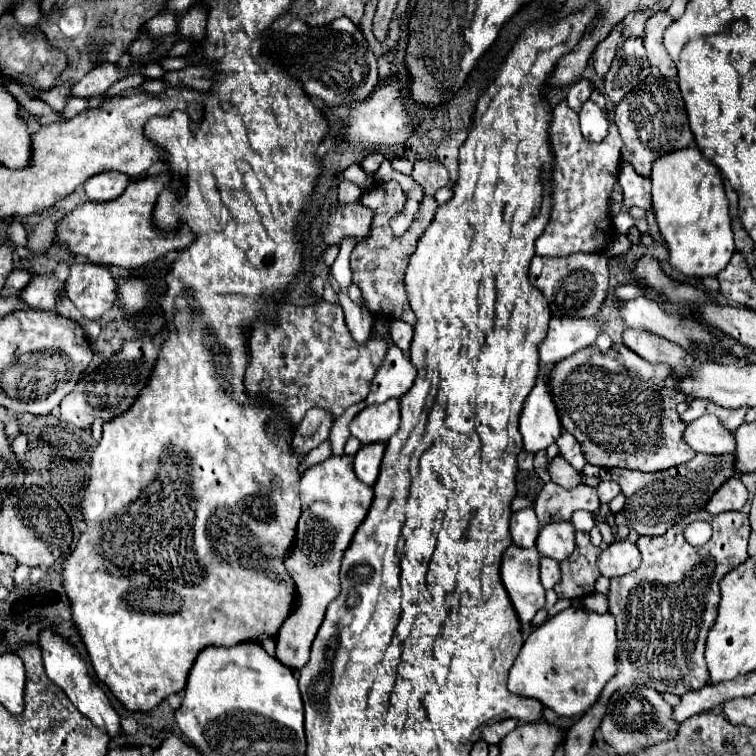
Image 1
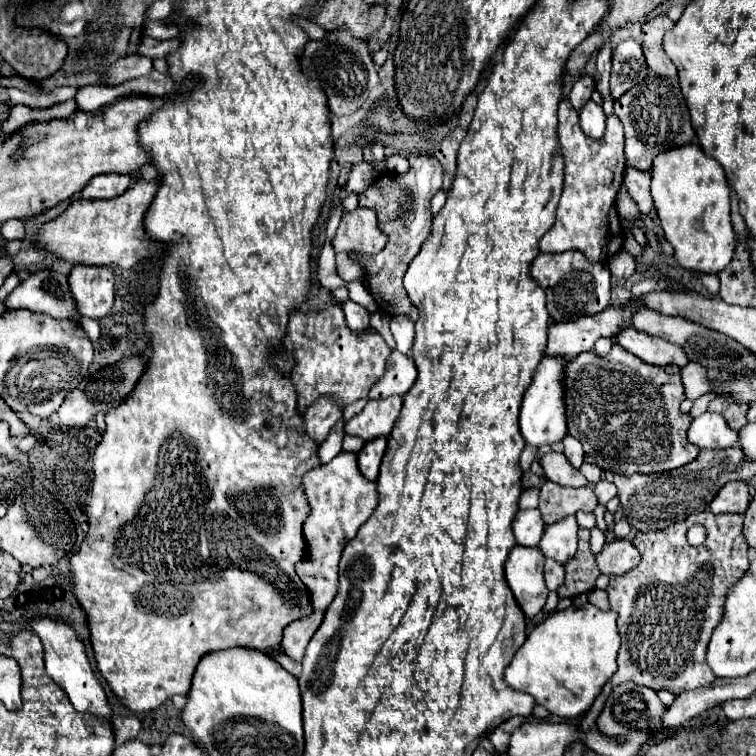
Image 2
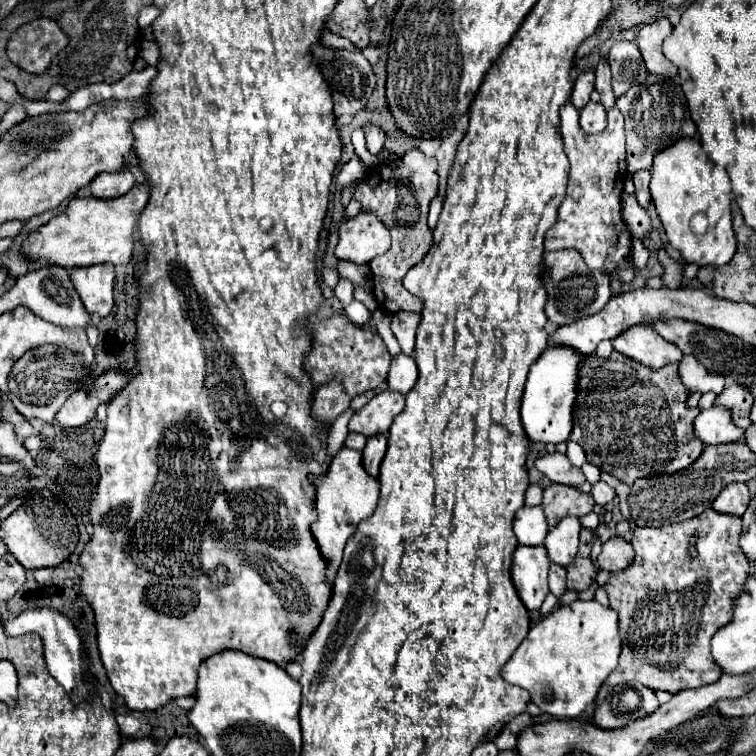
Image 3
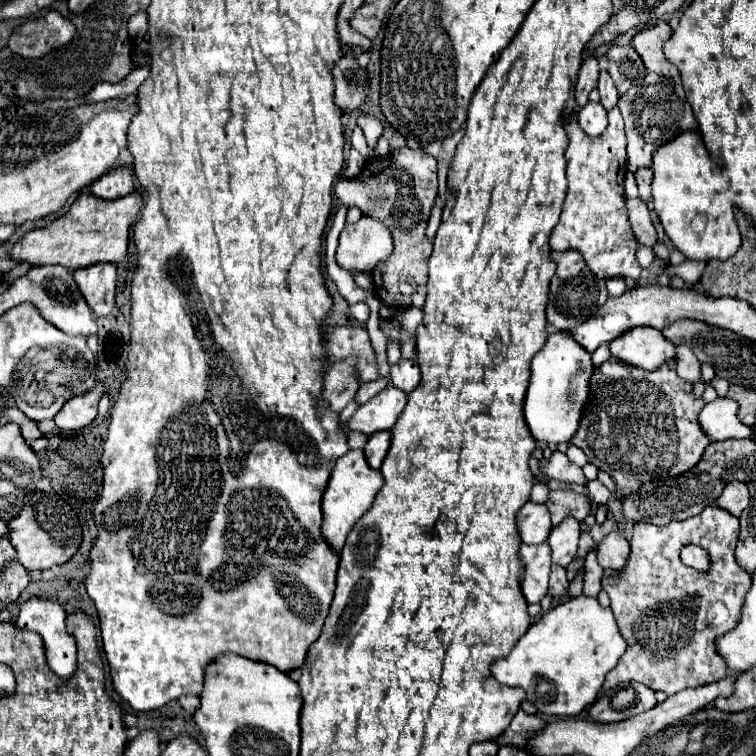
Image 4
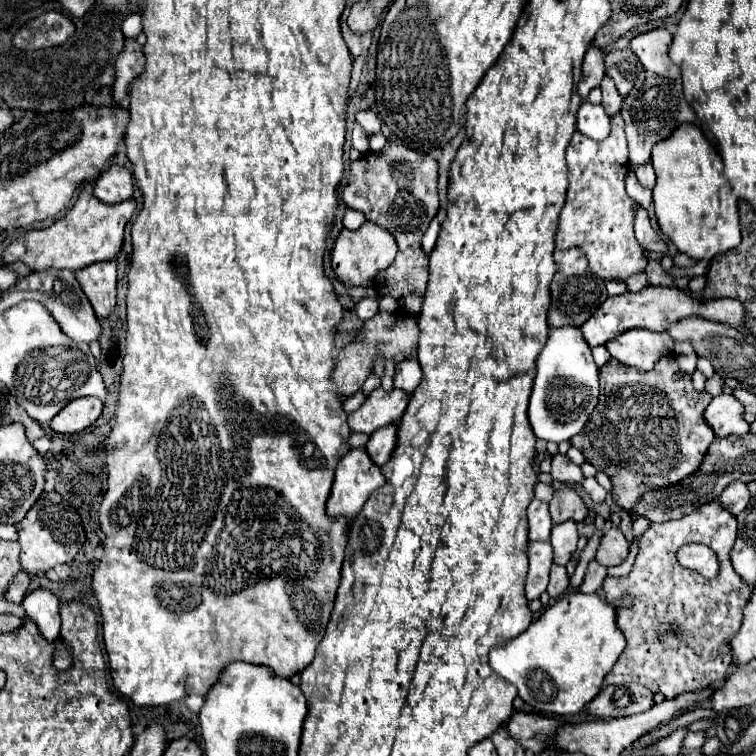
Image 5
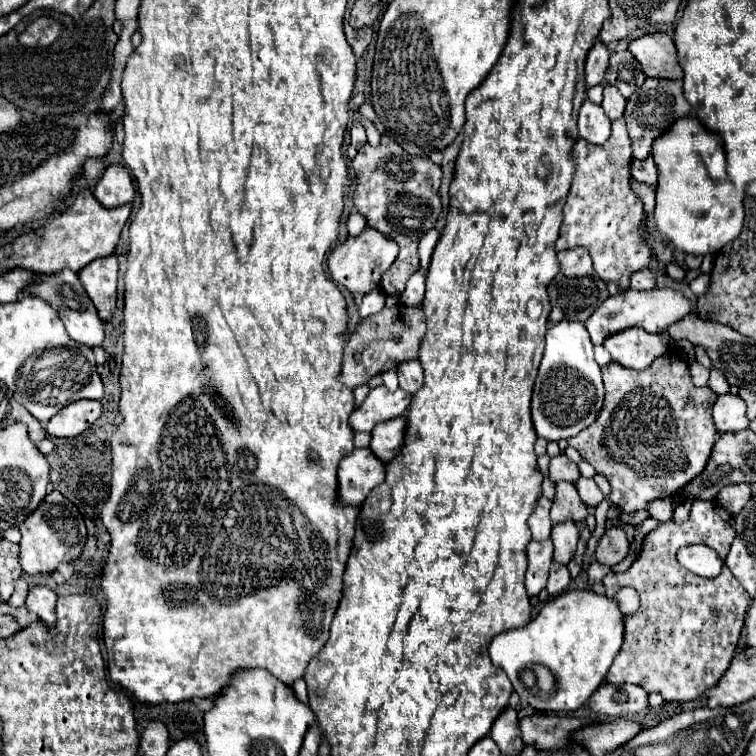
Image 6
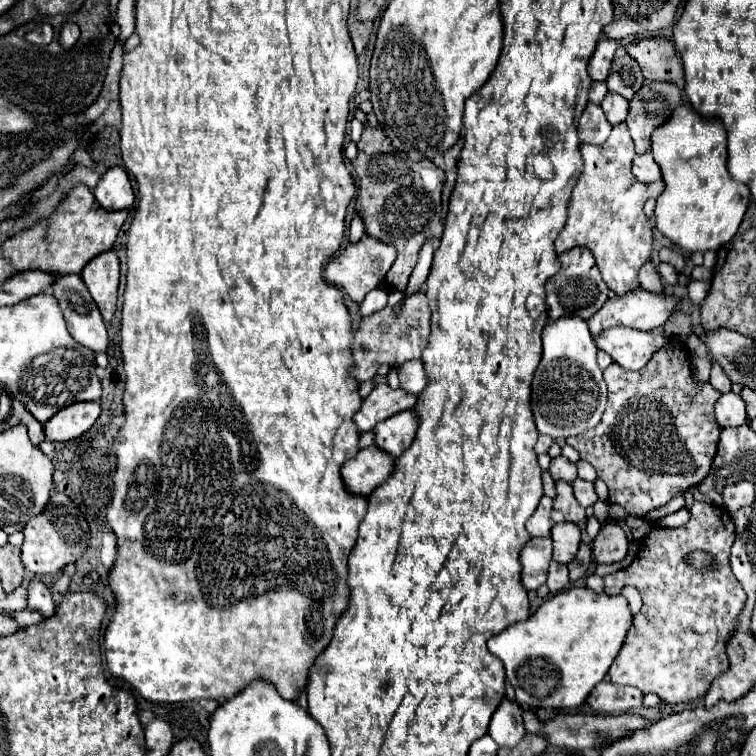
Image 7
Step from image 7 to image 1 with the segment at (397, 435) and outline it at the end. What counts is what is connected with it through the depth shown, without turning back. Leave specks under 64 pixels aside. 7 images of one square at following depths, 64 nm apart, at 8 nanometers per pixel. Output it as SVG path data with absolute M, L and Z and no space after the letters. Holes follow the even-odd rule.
M384 442L368 444L368 446L360 448L358 454L354 456L354 470L356 470L358 478L368 486L372 486L376 482L376 478L378 478L384 448L386 448Z

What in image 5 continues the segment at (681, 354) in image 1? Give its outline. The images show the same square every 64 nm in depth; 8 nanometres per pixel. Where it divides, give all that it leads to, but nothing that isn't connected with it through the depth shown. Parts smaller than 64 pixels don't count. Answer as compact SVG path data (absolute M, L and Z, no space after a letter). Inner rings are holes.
M632 328L608 340L606 348L620 364L638 370L650 370L658 358L672 354L674 340L668 336L668 332L648 332L642 328Z

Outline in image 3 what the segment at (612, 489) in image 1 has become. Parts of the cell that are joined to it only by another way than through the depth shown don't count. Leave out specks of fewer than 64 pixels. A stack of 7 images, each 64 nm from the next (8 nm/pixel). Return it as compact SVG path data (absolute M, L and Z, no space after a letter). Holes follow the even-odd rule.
M600 480L600 482L596 482L596 484L592 484L590 494L592 494L594 502L596 502L596 504L600 504L600 506L602 506L602 504L612 502L612 498L616 496L616 492L612 492L612 488L610 488L608 484L604 484L602 480Z

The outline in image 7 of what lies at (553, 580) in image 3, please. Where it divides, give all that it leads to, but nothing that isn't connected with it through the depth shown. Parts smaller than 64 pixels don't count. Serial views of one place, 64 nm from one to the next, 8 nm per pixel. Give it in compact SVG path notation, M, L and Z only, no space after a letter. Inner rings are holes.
M550 562L546 586L550 588L550 594L556 594L556 592L560 592L562 588L566 588L566 586L568 586L568 568L566 568L564 564Z

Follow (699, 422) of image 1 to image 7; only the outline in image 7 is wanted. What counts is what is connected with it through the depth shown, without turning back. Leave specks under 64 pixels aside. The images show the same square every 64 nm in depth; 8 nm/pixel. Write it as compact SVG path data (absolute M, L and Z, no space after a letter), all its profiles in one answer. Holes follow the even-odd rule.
M726 392L716 402L716 420L722 428L746 424L746 404L740 394Z

